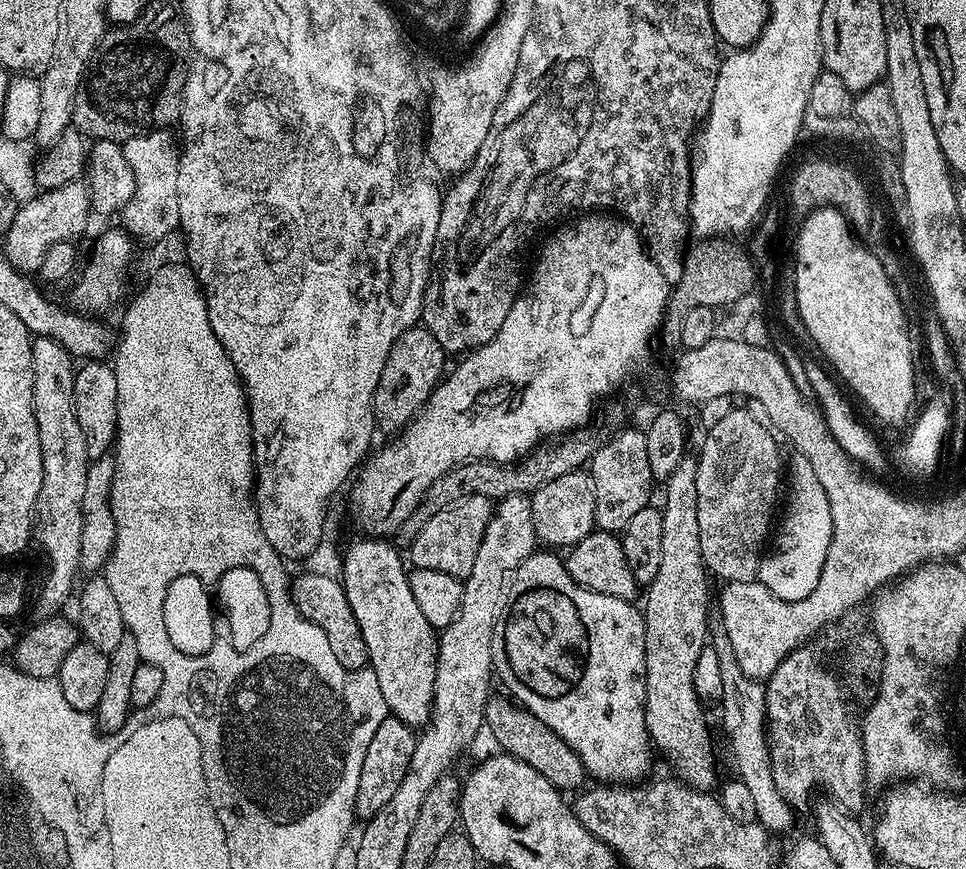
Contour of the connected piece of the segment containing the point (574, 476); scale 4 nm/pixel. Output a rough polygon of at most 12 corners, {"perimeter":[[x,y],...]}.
{"perimeter":[[577,470],[531,493],[541,545],[567,549],[596,528],[591,475]]}

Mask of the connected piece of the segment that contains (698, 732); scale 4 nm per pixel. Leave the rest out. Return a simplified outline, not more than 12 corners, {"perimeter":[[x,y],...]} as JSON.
{"perimeter":[[697,457],[663,485],[642,604],[649,741],[717,787],[695,666],[710,636]]}

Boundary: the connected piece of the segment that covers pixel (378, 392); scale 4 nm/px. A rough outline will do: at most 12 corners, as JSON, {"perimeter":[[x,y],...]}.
{"perimeter":[[408,328],[372,399],[381,429],[412,423],[445,375],[444,347]]}

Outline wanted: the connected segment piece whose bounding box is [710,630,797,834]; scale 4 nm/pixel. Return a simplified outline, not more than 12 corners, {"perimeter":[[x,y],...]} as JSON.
{"perimeter":[[723,630],[724,732],[758,823],[788,832],[792,805],[774,784],[765,685],[744,674]]}

